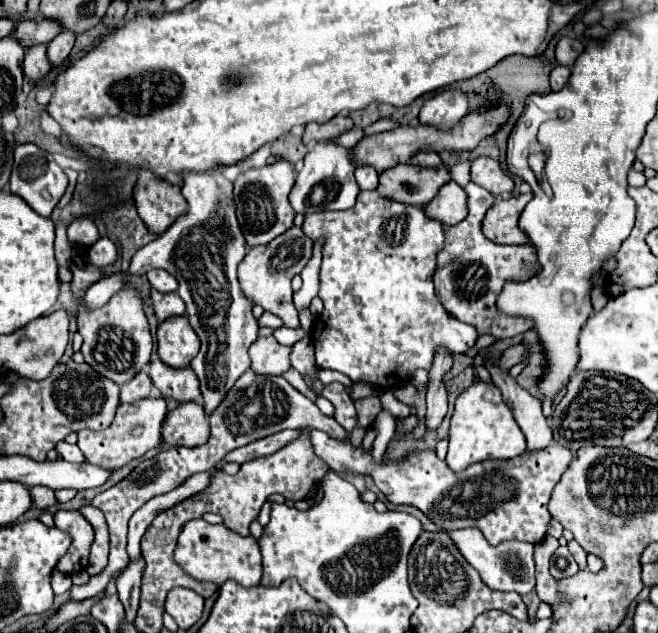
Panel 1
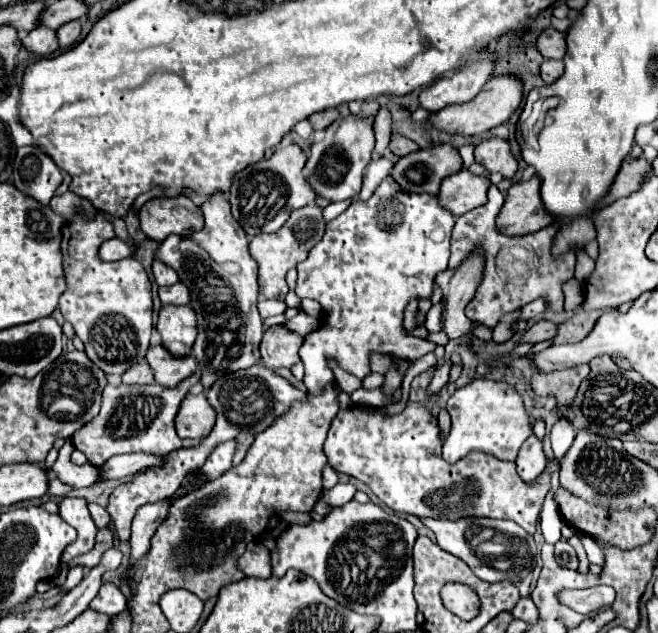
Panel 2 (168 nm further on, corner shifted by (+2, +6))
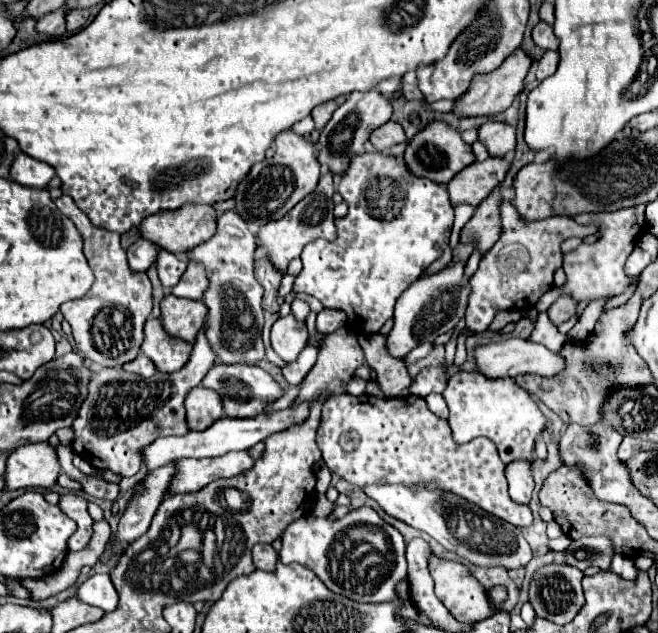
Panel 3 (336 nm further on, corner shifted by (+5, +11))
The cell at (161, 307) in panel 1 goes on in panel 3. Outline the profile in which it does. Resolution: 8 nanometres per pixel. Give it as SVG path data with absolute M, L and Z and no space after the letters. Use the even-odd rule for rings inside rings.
M193 260L193 270L191 268L185 270L181 284L177 284L177 288L171 288L171 294L181 298L191 298L191 300L201 300L207 286L209 286L209 280L207 280L205 266Z

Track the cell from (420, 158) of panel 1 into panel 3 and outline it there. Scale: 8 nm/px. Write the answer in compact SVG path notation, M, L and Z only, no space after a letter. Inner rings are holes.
M387 122L383 126L379 126L377 130L371 132L369 142L379 150L379 152L387 152L391 146L399 144L399 142L407 142L403 128L397 122Z

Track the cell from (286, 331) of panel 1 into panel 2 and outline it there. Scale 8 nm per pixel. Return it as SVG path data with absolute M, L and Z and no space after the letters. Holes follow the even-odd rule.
M300 311L296 317L292 317L292 319L288 319L286 323L284 323L288 329L292 329L294 333L298 333L298 335L302 335L302 337L306 337L308 333L312 333L314 329L318 329L318 319L314 319L314 317L310 317L310 315L306 315L304 311Z

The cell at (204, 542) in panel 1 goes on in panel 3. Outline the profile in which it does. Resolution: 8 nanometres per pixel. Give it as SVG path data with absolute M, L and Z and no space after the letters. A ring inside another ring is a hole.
M255 544L253 548L253 564L259 568L259 570L267 570L267 572L273 572L275 570L275 564L277 564L277 552L273 550L271 544Z

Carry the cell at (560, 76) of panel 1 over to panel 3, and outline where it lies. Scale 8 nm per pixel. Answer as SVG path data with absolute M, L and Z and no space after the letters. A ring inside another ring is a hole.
M547 50L547 52L537 60L537 72L535 72L537 80L541 82L541 80L545 80L547 76L555 74L557 66L559 66L559 54L557 54L555 50Z

